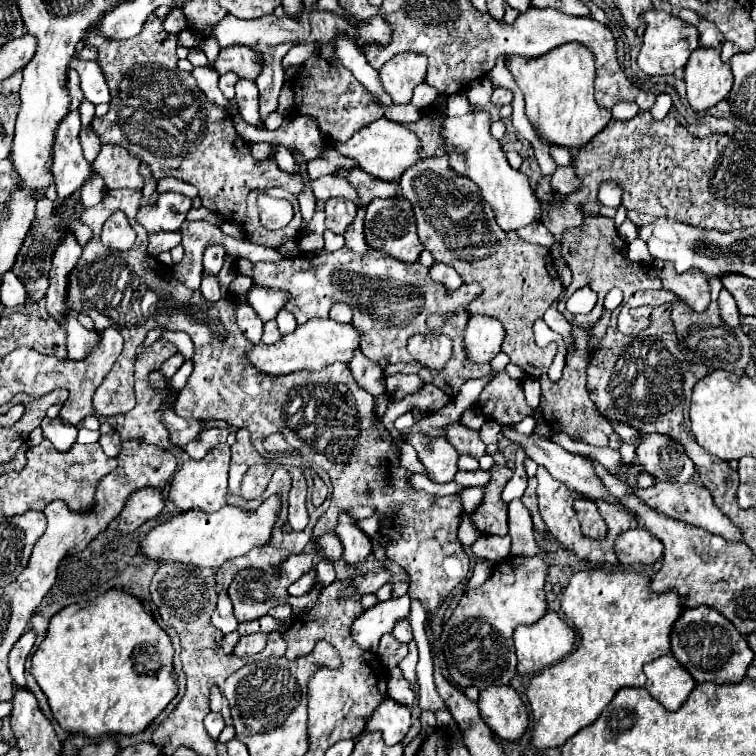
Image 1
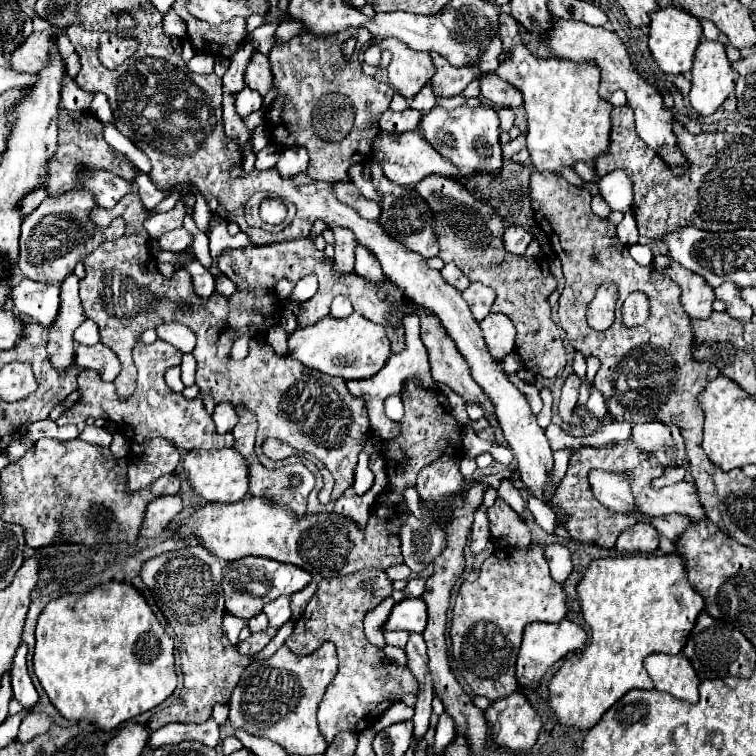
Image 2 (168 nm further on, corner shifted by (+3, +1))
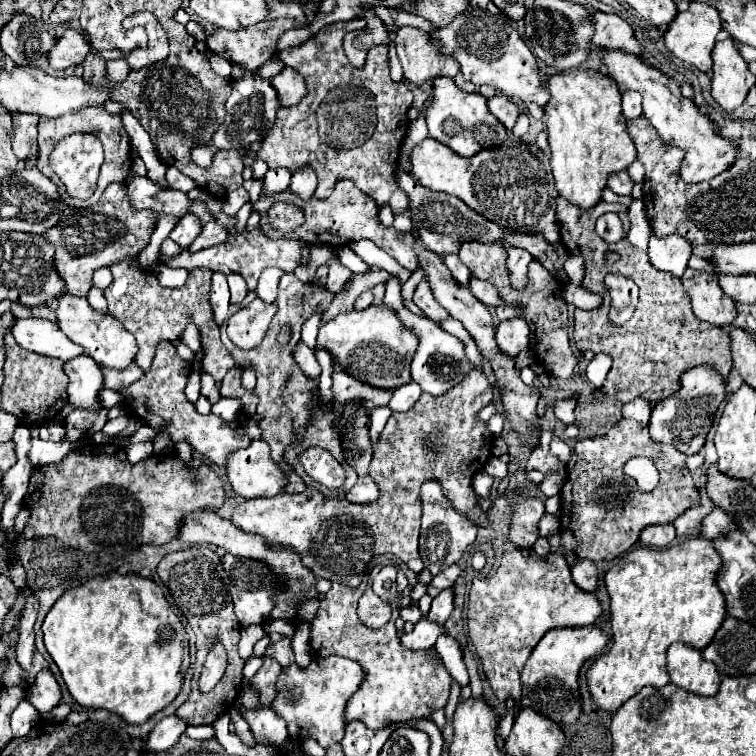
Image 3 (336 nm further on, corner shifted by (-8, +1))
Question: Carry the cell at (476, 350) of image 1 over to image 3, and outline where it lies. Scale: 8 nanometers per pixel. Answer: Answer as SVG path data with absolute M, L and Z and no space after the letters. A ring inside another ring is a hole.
M514 318L514 320L502 320L496 328L496 340L500 350L504 350L504 354L516 358L526 346L528 346L528 324L522 318Z

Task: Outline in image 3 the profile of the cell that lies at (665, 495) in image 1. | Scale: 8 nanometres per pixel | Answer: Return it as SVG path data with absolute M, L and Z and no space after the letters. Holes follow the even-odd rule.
M624 418L600 438L578 440L566 472L568 478L560 490L560 528L564 556L570 564L574 558L588 558L594 562L612 560L630 550L646 526L674 522L688 508L700 504L700 490L686 470L686 456L674 446L652 442L648 428ZM632 456L650 458L660 472L658 486L648 494L630 486L628 478L622 474L622 464Z

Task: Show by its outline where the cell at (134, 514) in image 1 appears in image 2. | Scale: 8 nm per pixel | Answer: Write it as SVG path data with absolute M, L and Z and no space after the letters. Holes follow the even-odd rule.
M161 496L149 502L145 522L141 526L141 536L155 538L171 526L173 518L183 510L183 500L179 496Z

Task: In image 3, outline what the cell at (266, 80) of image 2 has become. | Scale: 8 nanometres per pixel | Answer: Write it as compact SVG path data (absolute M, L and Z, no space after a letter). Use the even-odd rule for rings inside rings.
M284 66L282 72L272 76L270 84L276 88L278 100L282 106L294 106L306 94L304 78L296 70L292 70L290 66Z

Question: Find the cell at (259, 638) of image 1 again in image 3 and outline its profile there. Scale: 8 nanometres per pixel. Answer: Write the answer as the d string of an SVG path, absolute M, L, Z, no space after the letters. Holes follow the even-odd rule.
M280 638L278 642L272 642L272 644L266 648L266 656L278 660L282 666L292 664L294 654L292 654L292 648L290 648L290 638Z

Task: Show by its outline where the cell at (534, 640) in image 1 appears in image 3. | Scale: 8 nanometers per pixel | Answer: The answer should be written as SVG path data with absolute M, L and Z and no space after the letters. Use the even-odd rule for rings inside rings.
M596 626L582 628L552 628L548 630L538 646L532 650L524 670L522 670L522 702L520 706L530 706L540 710L542 716L554 722L576 722L580 714L578 696L578 670L588 660L604 650L608 636Z

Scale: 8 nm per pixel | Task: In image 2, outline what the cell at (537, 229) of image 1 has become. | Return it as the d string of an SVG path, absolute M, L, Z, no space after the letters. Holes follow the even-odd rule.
M507 228L503 234L503 246L515 256L525 254L525 248L531 242L531 234L527 234L523 228Z

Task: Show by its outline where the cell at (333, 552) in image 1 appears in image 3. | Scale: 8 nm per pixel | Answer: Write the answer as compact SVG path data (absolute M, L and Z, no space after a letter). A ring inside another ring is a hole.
M472 370L468 376L450 388L442 396L422 394L420 400L410 408L408 412L394 412L386 428L380 436L380 442L374 446L374 458L370 474L374 482L380 488L380 498L374 504L350 504L346 500L328 500L322 498L322 494L314 488L308 488L302 494L286 494L280 492L272 498L254 498L246 500L232 512L232 524L240 528L246 534L260 534L270 546L284 546L292 548L302 564L312 570L312 574L326 578L330 582L346 584L346 586L358 586L372 564L376 556L382 554L394 554L398 560L402 560L408 568L414 572L422 572L424 564L420 560L418 540L422 517L422 502L420 502L420 486L426 480L440 480L442 490L446 498L452 502L452 506L464 514L468 514L476 524L488 526L486 514L480 512L476 506L476 494L472 490L472 476L484 468L486 460L490 458L490 446L492 436L486 428L486 422L478 418L478 412L490 404L492 400L492 384L482 374L482 370Z

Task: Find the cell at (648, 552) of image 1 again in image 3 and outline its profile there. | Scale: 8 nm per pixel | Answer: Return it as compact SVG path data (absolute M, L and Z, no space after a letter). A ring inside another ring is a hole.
M660 524L660 526L646 526L640 532L640 542L644 546L654 546L654 548L666 548L672 544L676 532L672 524Z

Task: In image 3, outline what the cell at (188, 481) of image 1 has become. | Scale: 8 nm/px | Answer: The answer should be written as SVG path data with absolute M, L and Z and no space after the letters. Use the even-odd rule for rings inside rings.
M252 440L248 448L232 452L224 470L234 494L242 498L276 496L286 484L282 470L270 458L268 444L262 440Z

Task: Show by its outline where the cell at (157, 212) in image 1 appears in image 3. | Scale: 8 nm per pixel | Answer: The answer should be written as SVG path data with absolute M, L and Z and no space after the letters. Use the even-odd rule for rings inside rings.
M186 214L184 218L180 218L180 222L174 226L174 230L170 232L170 238L174 242L178 242L182 248L188 248L192 244L192 240L200 234L202 226L200 220L194 214Z

